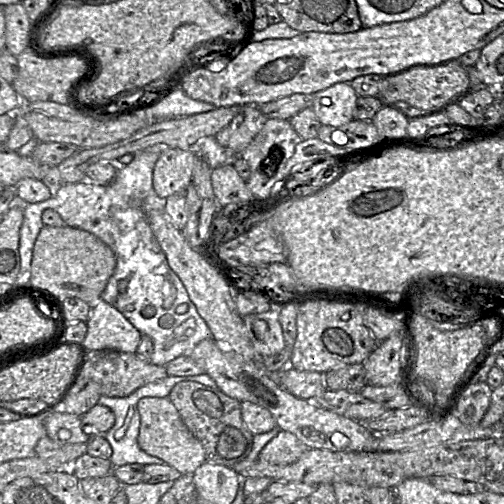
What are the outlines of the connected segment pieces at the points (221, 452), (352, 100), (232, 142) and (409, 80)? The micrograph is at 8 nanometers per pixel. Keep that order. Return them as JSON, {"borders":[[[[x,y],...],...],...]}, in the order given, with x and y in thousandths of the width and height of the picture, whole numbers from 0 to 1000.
{"borders":[[[[385,756],[349,762],[333,790],[349,808],[371,851],[401,881],[407,917],[460,927],[492,905],[504,863],[480,833],[476,796],[450,786],[433,768],[407,766]]],[[[673,163],[645,179],[613,188],[621,190],[619,216],[639,248],[673,252],[700,238],[710,188],[692,163]]],[[[486,206],[460,240],[425,272],[435,288],[480,302],[516,262],[528,238],[514,206]]],[[[893,119],[867,133],[825,133],[812,141],[774,147],[756,157],[752,196],[778,202],[804,202],[813,212],[835,218],[867,212],[927,173],[958,171],[952,145],[940,131],[919,129],[911,119]]]]}

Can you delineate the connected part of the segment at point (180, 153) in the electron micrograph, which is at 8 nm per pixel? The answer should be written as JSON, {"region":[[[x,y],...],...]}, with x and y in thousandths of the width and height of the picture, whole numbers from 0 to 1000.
{"region":[[[325,294],[304,337],[304,375],[313,391],[365,383],[381,361],[389,306],[379,298]]]}

